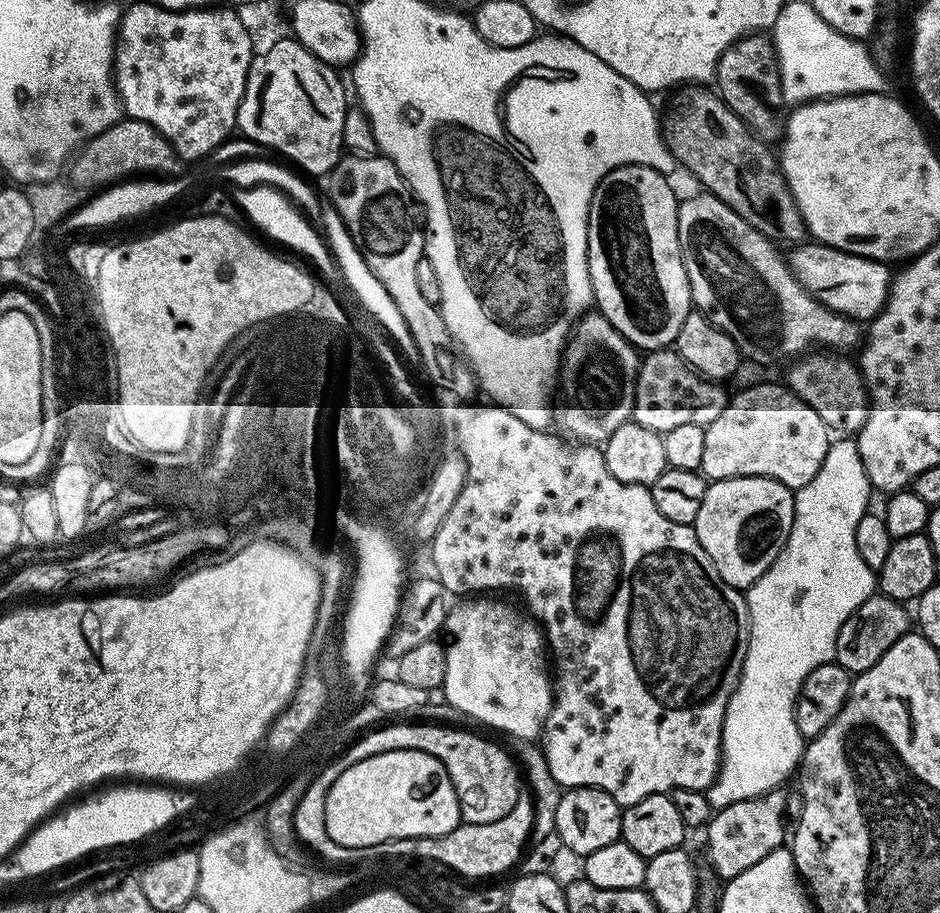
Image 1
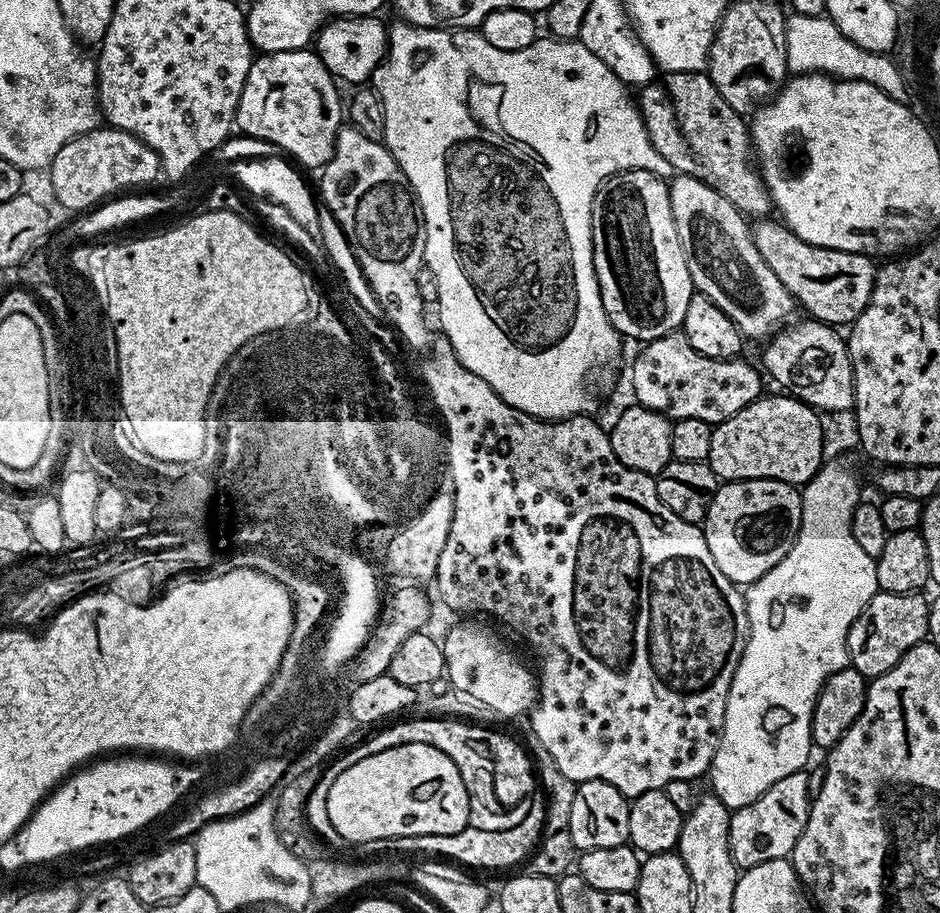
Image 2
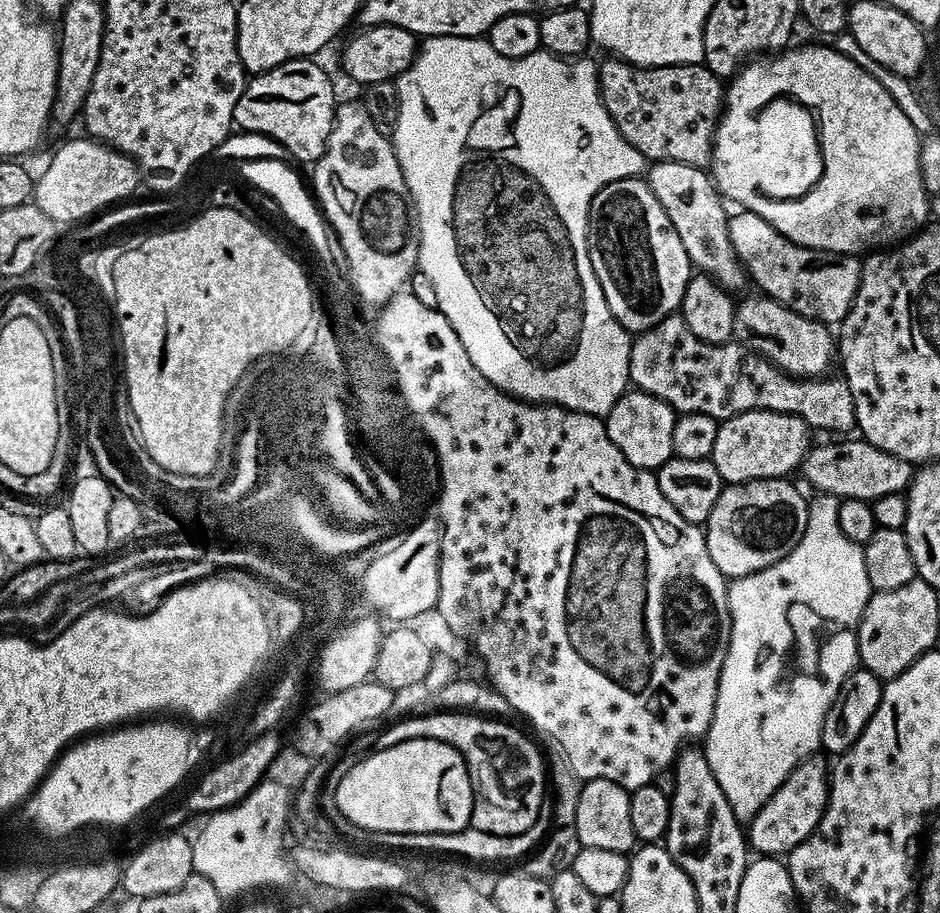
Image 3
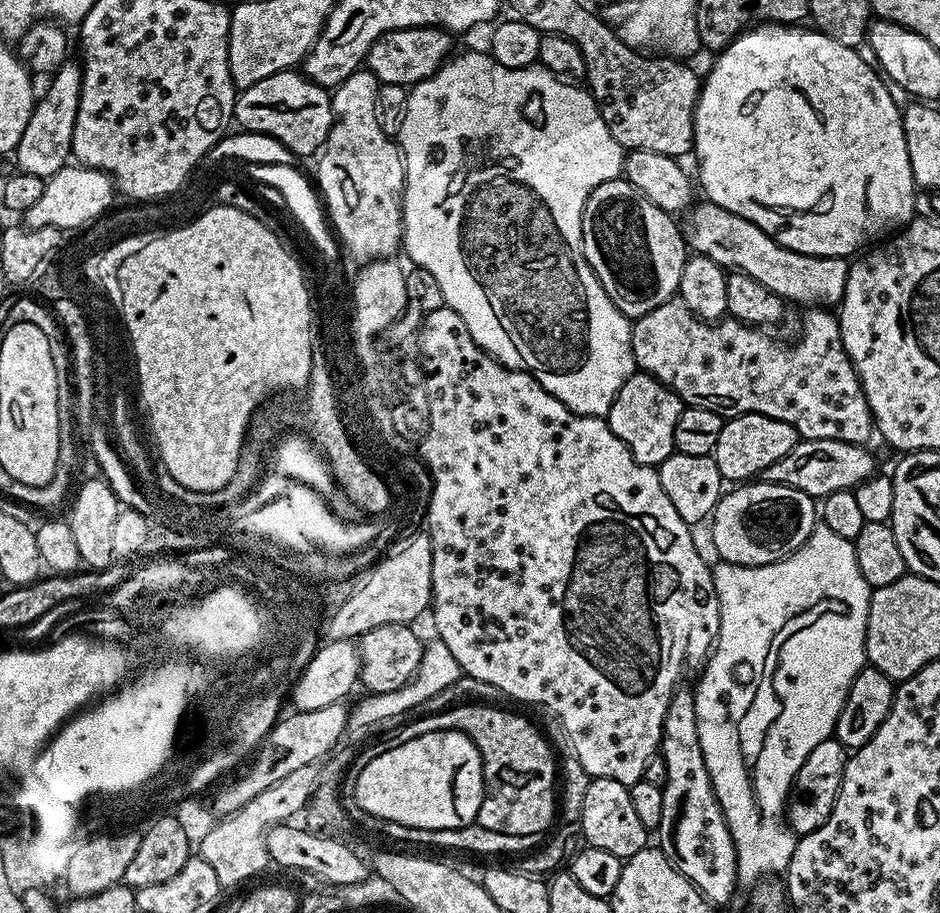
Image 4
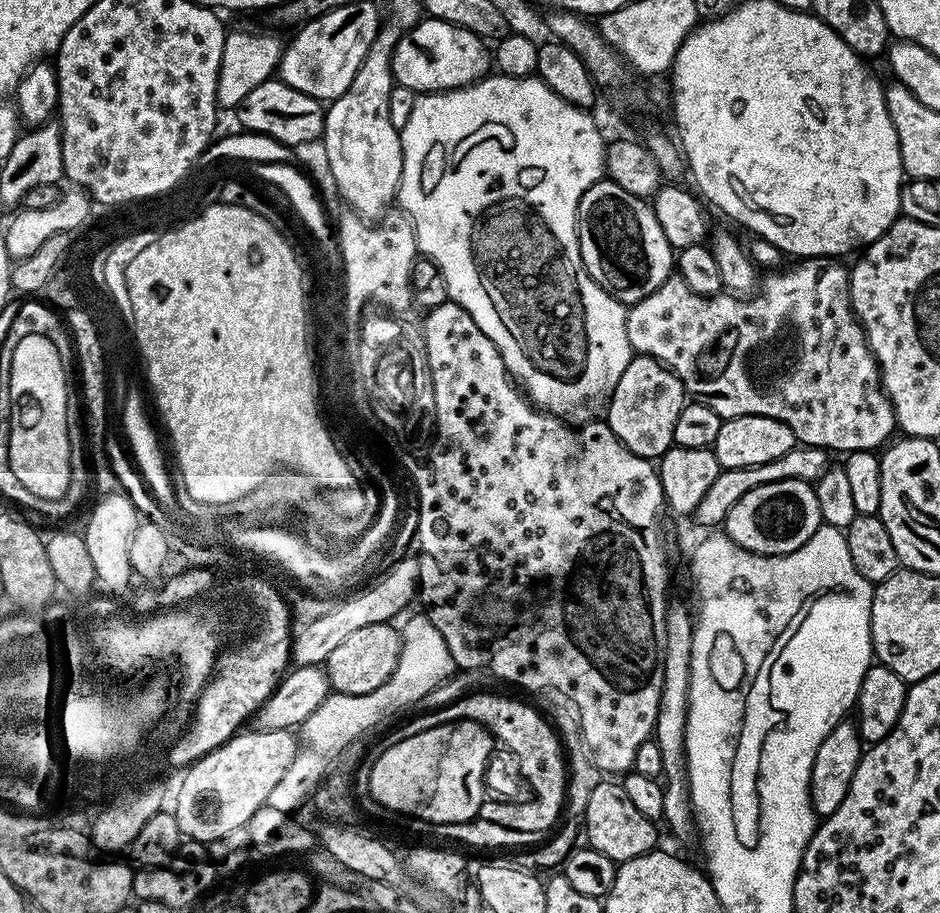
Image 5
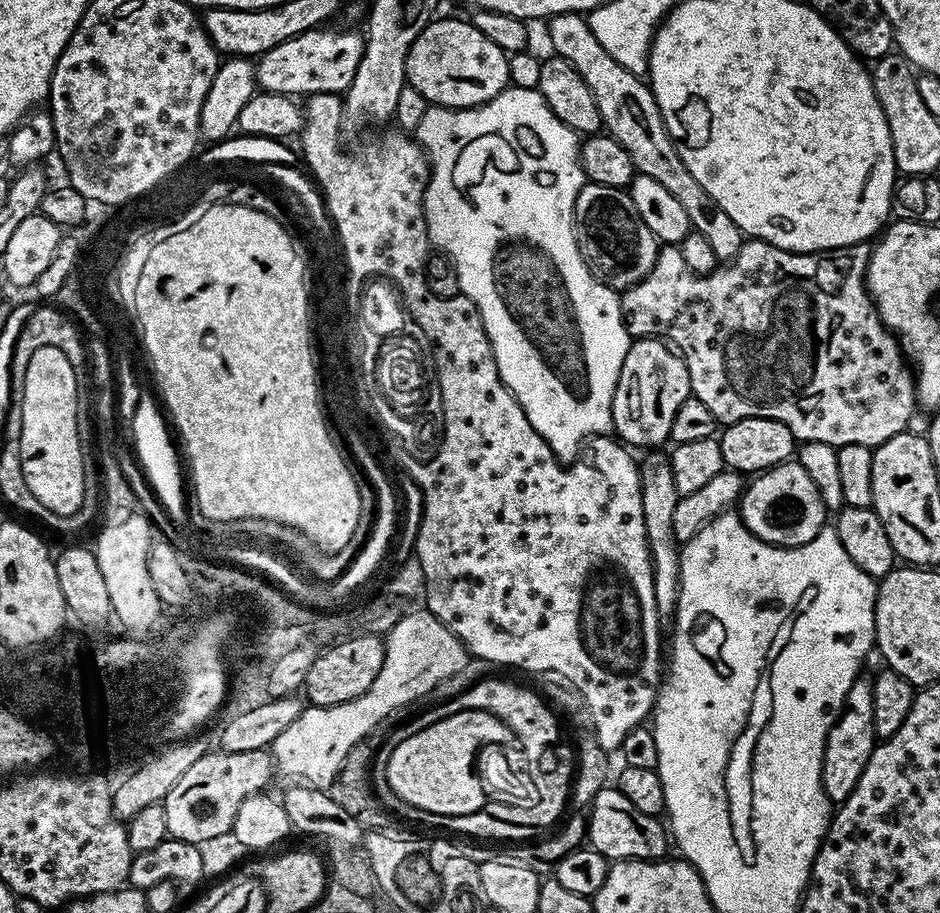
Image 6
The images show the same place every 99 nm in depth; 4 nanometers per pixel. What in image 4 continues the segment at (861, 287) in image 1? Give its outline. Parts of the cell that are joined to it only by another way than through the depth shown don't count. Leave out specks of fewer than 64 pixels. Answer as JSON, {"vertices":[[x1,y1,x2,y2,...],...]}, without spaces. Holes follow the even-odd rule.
{"vertices":[[693,203,683,217,685,220,682,220,684,243,695,255,708,256,714,262,718,262,720,267,725,270,750,274,750,278,762,282,762,286,766,286,766,290,778,294,781,300,785,302,793,300,796,304,804,304,803,306,839,305,841,298,844,296,844,287,848,277,849,261,845,257,811,256,810,254,795,252,779,244,773,236,766,235,758,226,754,226,754,222,750,222,717,204,703,203]]}

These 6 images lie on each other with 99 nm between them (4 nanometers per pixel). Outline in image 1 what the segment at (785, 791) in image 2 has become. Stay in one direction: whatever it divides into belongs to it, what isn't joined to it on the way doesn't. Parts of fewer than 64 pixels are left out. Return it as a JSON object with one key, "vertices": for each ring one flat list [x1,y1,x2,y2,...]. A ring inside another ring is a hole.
{"vertices":[[773,790,765,796,734,802,719,809,708,821,708,864,721,876,721,881,730,881,742,874,742,870,750,870,754,862,762,862,766,854,785,843,784,807,787,806,788,800,782,793,783,791]]}

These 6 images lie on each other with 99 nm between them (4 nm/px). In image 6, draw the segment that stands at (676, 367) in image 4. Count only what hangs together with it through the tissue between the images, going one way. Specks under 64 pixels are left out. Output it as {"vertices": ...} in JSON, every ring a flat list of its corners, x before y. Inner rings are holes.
{"vertices":[[748,238,738,250,735,260,727,266,718,266,713,272,707,272,703,276,686,266,679,247,664,246,657,251,650,274,646,274,642,282,619,293,624,325,628,328,629,337,663,338,678,349,690,374,692,395,710,409,710,414,714,414,714,418,721,425,727,426,746,418,770,418,782,422,797,441,805,444,826,442,837,449,842,446,866,446,875,449,877,444,894,438,911,425,908,423,911,422,912,415,918,412,918,401,913,369,906,363,899,339,880,321,878,310,872,303,872,295,868,293,866,277,869,255,869,245,864,242,850,244,847,248,830,248,827,252,816,255,811,252,787,252,785,248,768,244,764,240]]}

